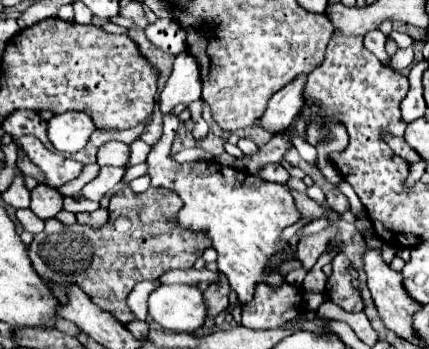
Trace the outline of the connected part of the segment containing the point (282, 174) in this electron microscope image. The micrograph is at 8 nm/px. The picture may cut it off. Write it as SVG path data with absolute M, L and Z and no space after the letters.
M267 163L267 165L261 167L259 177L269 177L269 181L273 181L273 183L285 185L287 179L289 179L289 173L279 163Z

